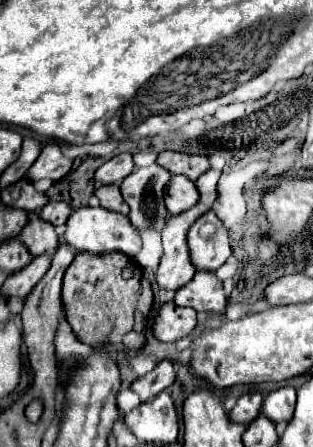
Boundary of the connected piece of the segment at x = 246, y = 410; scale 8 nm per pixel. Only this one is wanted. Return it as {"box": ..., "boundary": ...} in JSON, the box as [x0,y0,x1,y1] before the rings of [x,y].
{"box":[230,393,264,423],"boundary":[[[248,393],[242,395],[236,403],[236,407],[230,411],[230,419],[236,423],[252,423],[252,419],[256,419],[260,415],[260,407],[262,407],[264,395],[260,393]]]}

